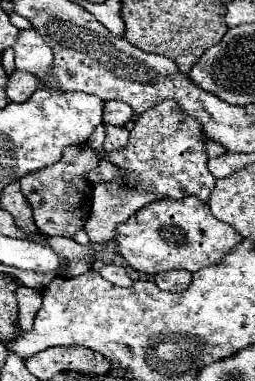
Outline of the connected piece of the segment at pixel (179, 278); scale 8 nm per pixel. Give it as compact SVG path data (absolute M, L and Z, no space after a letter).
M173 270L173 272L161 272L153 278L153 282L167 292L181 292L191 282L191 272L187 270Z

